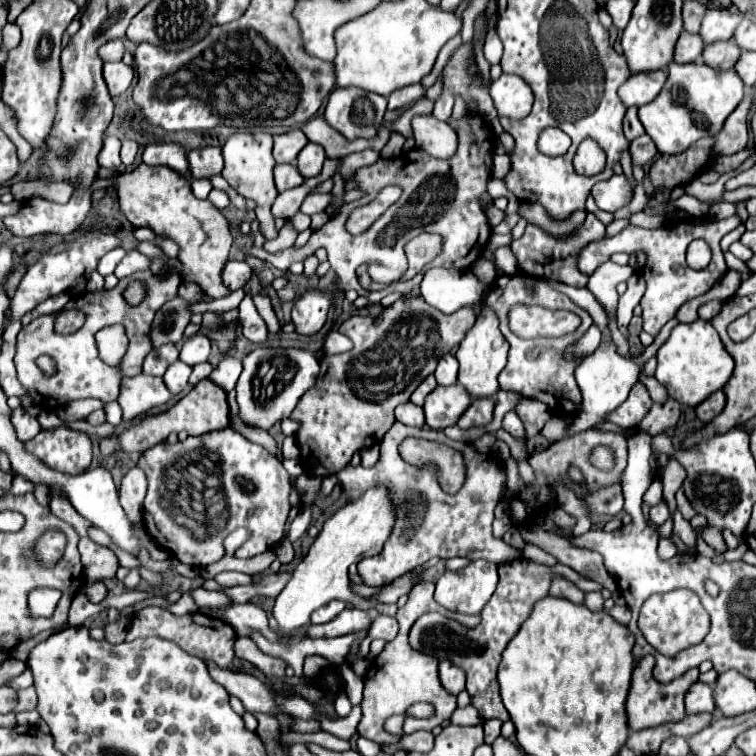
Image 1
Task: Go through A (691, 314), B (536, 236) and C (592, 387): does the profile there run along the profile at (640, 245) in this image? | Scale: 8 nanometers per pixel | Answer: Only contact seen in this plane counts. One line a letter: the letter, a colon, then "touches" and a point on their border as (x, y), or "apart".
A: touches (684, 303)
B: touches (580, 254)
C: touches (664, 325)

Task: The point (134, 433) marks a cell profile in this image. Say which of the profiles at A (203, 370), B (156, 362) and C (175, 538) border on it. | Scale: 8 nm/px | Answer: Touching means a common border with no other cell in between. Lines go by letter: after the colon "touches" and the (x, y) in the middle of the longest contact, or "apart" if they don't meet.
A: touches (199, 381)
B: apart
C: touches (209, 431)

